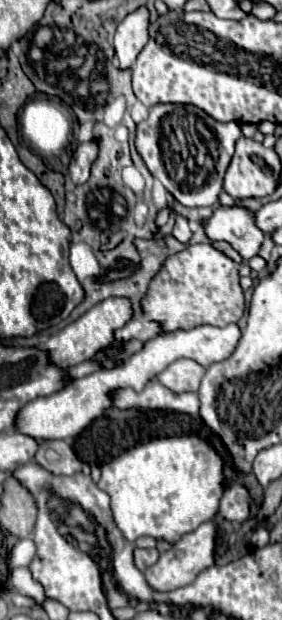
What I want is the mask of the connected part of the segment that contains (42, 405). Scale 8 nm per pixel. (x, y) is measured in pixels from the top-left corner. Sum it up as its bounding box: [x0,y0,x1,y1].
[16,325,240,439]

